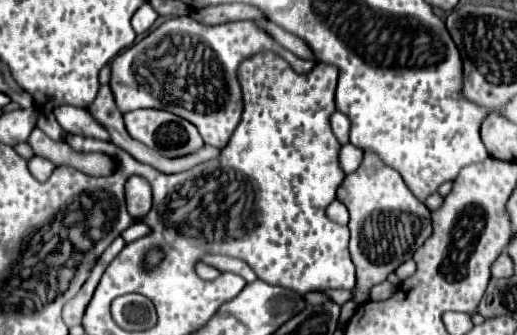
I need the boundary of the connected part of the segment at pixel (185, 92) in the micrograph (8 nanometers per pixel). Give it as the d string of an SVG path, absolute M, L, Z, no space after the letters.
M193 17L169 19L111 61L111 89L117 107L121 113L141 107L175 113L191 121L207 145L223 149L243 113L243 93L237 79L241 61L255 53L273 51L283 57L295 73L309 73L315 65L315 61L301 59L271 41L273 39L251 21L203 25Z

